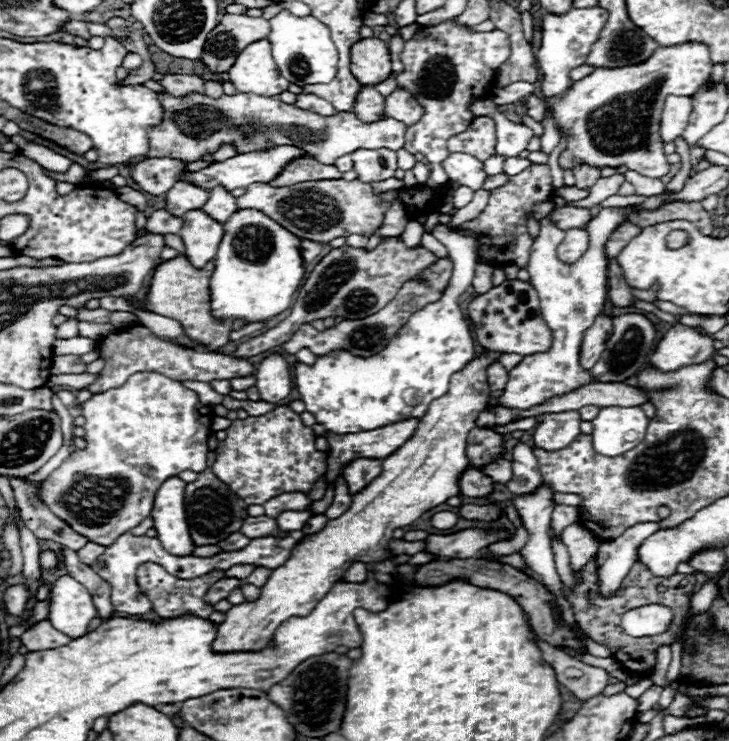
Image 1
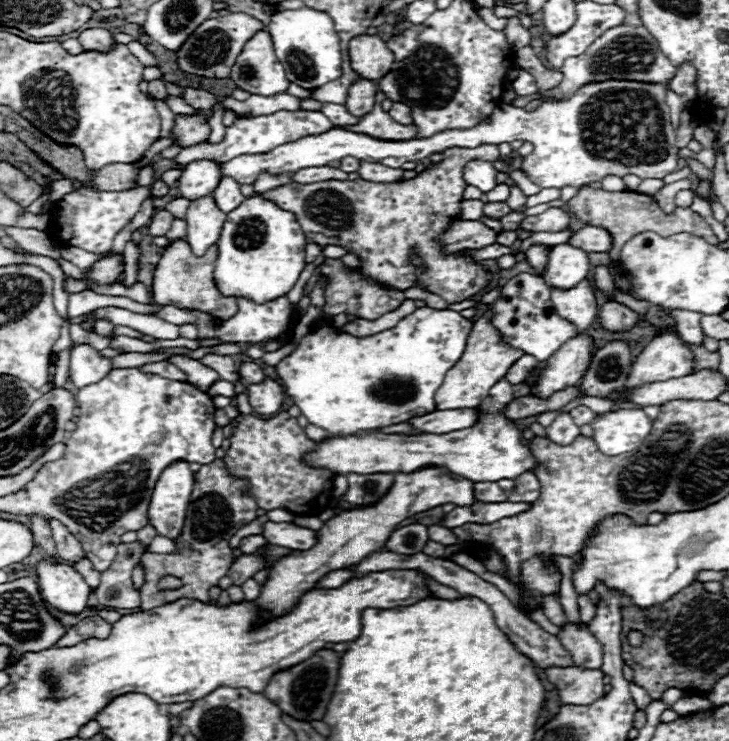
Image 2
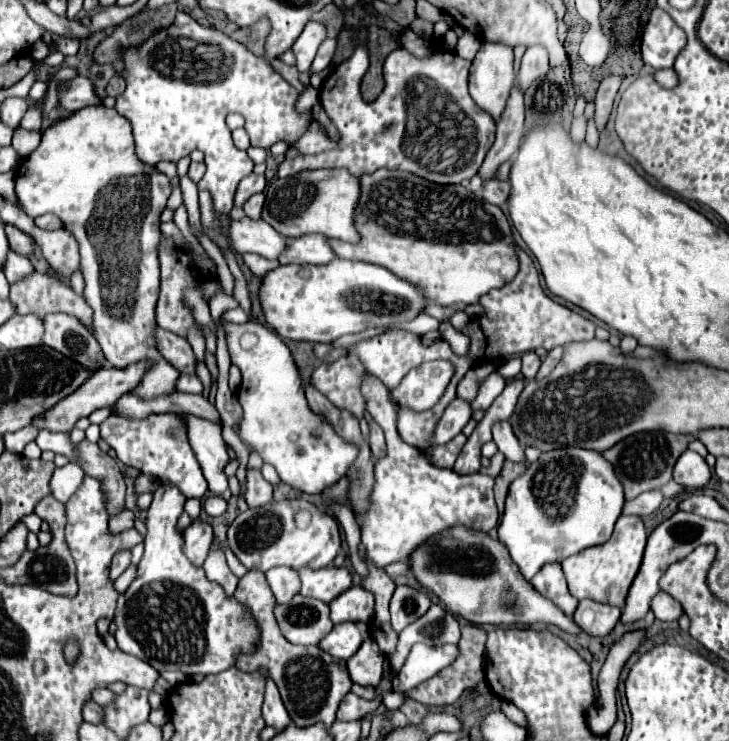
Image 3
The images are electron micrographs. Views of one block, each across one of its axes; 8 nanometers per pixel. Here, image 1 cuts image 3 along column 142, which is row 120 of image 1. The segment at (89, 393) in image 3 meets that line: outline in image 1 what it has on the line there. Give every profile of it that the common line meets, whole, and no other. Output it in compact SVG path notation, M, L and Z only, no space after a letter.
M362 86L356 96L354 114L364 122L374 122L384 116L384 96L374 86Z

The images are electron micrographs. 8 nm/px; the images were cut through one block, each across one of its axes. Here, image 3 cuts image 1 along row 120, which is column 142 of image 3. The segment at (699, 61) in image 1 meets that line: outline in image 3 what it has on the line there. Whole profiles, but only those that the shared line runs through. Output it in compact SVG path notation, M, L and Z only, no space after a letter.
M160 484L158 490L154 492L154 498L146 516L146 528L148 528L148 534L144 538L146 550L138 564L136 580L118 598L118 608L114 616L114 624L118 626L118 630L114 636L120 650L148 662L158 672L180 670L188 676L190 674L208 676L208 674L218 674L234 666L236 656L256 652L260 630L256 626L254 616L244 604L230 598L220 584L210 582L204 574L204 568L196 568L190 560L186 560L184 550L182 550L184 536L176 528L184 502L186 502L186 496L172 484Z

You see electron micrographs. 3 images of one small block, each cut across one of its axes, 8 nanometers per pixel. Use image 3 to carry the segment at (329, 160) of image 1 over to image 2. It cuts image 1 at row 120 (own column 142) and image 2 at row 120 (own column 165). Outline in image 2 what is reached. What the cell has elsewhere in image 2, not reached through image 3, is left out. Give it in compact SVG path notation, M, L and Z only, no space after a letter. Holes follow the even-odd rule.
M376 85L376 106L370 114L360 118L356 126L344 126L344 130L356 132L356 134L368 134L370 138L376 140L390 140L390 142L402 142L402 140L412 140L416 136L416 126L400 126L396 124L384 110L381 103L386 99L378 85ZM192 114L192 116L176 116L172 140L174 146L194 146L210 136L210 124L204 114Z

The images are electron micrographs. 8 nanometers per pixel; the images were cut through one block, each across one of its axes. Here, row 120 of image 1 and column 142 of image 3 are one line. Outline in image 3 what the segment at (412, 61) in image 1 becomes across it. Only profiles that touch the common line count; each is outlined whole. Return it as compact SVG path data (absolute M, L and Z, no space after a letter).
M110 414L102 424L102 438L116 450L118 460L132 466L144 474L156 476L160 482L170 482L178 486L186 498L202 498L208 492L208 482L200 470L196 454L186 438L186 426L176 414L156 414L144 420L126 420L124 416Z

